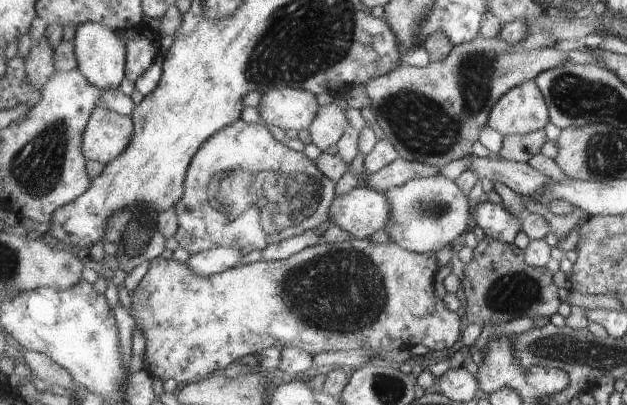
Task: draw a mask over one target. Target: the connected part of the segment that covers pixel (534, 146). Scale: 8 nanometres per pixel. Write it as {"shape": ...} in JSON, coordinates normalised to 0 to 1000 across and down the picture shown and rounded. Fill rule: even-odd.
{"shape":[[[866,319],[839,328],[839,333],[807,333],[801,343],[801,368],[791,383],[807,395],[833,398],[837,383],[847,385],[860,378],[869,353]]]}

